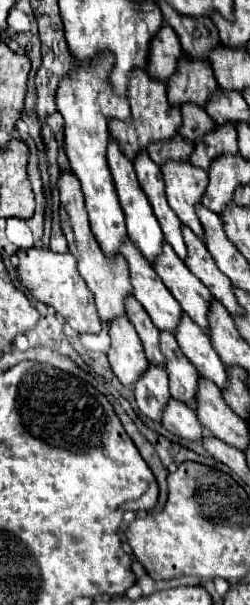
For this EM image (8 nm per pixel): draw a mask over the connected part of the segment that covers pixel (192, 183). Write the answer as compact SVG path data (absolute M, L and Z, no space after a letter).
M165 163L163 165L165 193L171 209L179 215L183 225L187 225L201 241L205 241L201 221L197 221L195 207L201 203L205 187L209 185L207 173L203 169L193 167L191 163Z

